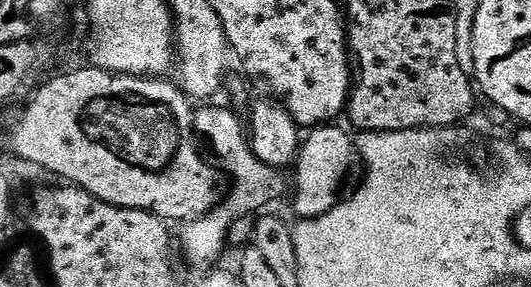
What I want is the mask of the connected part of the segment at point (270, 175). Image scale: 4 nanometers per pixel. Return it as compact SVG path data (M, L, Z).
M209 105L201 106L194 114L195 138L197 139L202 151L206 152L208 154L211 164L214 165L214 167L216 169L218 169L219 172L222 172L228 179L230 177L230 179L232 181L232 187L230 189L230 186L229 186L229 189L228 189L229 196L227 196L225 199L219 201L216 208L211 209L210 212L208 212L208 213L205 213L205 215L203 217L198 218L197 221L189 222L189 224L187 224L185 226L185 228L183 228L186 230L184 230L182 233L182 249L184 252L186 252L187 259L190 260L192 264L194 264L191 266L194 266L194 267L210 267L210 266L213 266L215 264L215 262L217 262L214 260L216 260L217 257L221 255L222 248L224 248L226 245L226 236L229 235L230 228L232 228L234 225L234 217L246 217L249 215L249 213L254 213L254 212L255 212L254 214L257 214L259 211L262 211L262 210L257 211L257 209L262 209L265 207L265 205L272 204L273 201L276 200L277 197L280 196L281 193L284 192L286 189L286 181L284 178L282 178L285 176L283 176L283 174L281 172L279 172L279 170L274 169L271 165L265 165L264 163L260 163L260 159L256 159L256 155L250 149L250 142L248 140L248 129L247 129L247 126L244 124L243 118L241 121L241 119L239 118L241 116L237 112L234 112L231 108L228 108L227 106L225 106L226 108L224 108L224 107L208 107L208 106Z

